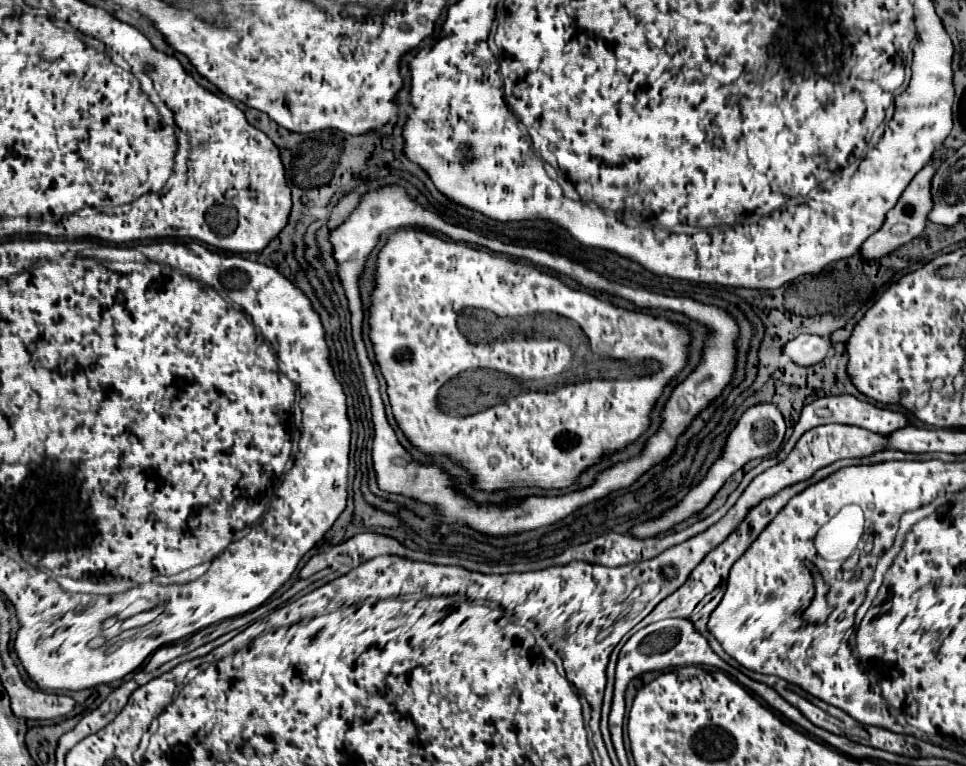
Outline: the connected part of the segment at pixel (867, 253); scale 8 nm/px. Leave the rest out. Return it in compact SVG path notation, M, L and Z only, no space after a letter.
M928 163L912 179L912 183L908 185L908 189L898 199L898 203L892 207L892 211L888 211L884 225L872 237L868 237L866 243L862 245L862 257L864 259L880 259L880 257L888 255L890 251L894 251L894 249L906 245L908 241L916 239L924 231L924 227L928 223L928 211L932 209L932 201L930 201L930 193L928 193L928 183L930 183L932 175L934 175L934 169L932 169L932 163Z

